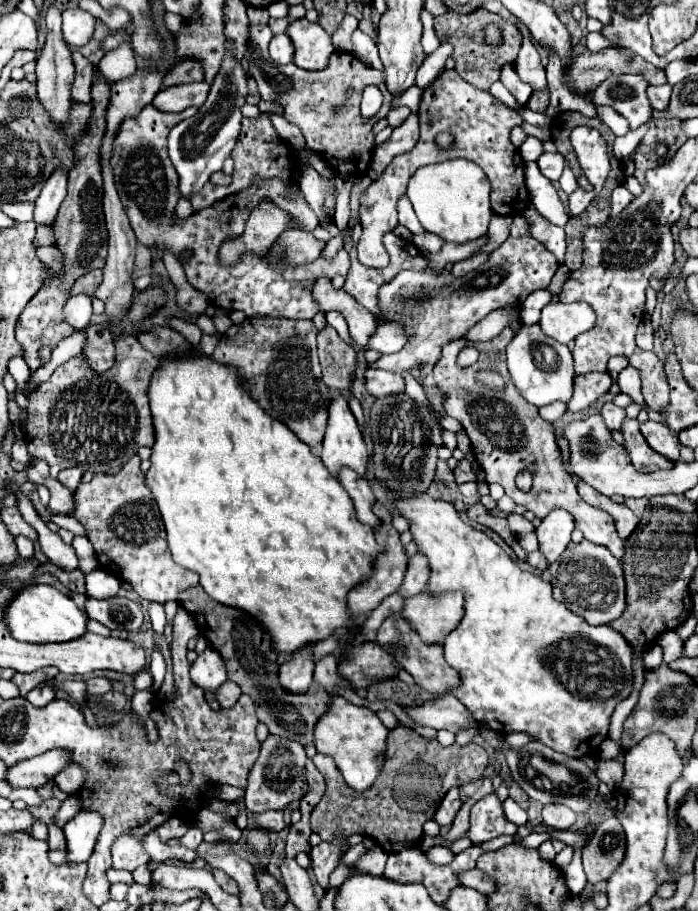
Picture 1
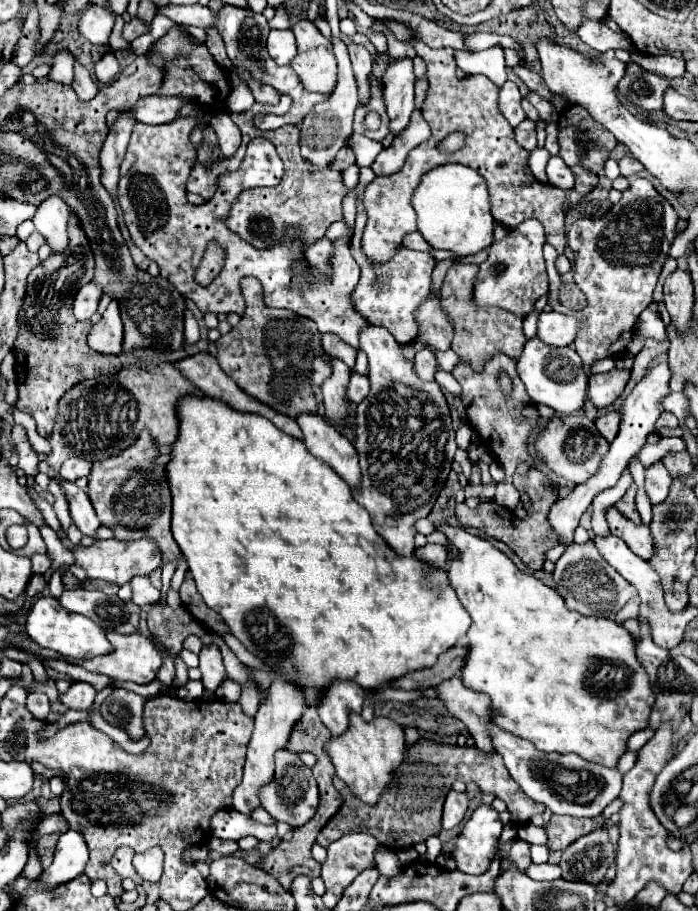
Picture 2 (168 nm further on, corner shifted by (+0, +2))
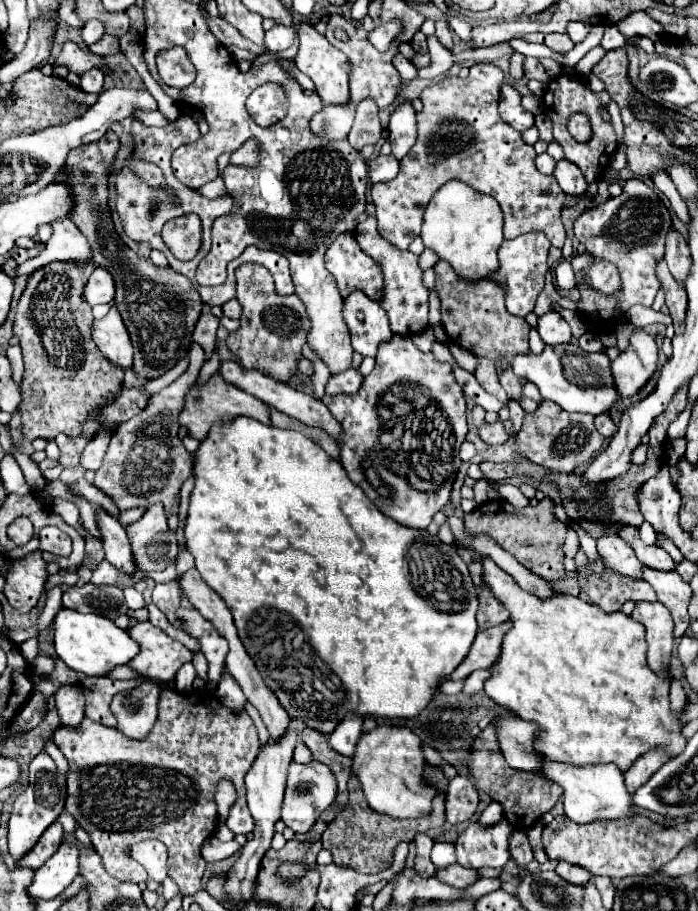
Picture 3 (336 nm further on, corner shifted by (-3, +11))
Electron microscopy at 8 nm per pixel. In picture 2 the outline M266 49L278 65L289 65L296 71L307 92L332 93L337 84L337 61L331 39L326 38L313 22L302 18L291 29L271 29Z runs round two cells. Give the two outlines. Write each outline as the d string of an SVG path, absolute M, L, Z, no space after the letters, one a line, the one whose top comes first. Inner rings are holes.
M306 18L294 22L291 30L296 37L297 53L289 66L296 71L307 92L332 93L337 84L337 61L331 39L326 38L321 30Z
M271 29L266 49L278 65L290 65L297 53L297 42L291 29Z

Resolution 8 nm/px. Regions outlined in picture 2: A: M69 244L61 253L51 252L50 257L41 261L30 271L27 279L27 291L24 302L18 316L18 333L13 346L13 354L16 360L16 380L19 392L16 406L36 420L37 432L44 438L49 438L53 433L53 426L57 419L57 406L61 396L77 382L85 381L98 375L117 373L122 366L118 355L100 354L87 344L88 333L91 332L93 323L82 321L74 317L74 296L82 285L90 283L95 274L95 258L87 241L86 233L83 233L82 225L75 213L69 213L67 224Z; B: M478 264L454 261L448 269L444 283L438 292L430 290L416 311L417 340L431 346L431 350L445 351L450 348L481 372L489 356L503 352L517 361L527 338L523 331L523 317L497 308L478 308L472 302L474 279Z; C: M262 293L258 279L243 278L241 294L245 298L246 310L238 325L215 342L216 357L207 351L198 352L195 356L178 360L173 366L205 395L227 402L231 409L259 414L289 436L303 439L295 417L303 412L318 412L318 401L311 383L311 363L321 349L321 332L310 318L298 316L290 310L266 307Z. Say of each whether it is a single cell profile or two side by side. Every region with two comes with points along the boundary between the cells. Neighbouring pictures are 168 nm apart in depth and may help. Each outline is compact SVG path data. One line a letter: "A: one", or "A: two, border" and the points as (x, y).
A: one
B: two, border (439, 292), (441, 307), (449, 317), (454, 328), (451, 347)
C: two, border (215, 357), (219, 367), (242, 390), (278, 412), (294, 419)

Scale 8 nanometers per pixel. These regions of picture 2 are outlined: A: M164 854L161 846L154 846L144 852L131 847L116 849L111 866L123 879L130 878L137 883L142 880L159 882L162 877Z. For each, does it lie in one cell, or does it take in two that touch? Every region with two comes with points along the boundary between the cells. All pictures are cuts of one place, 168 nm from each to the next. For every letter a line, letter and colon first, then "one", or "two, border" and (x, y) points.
A: two, border (136, 852), (132, 857), (132, 865), (135, 872), (142, 879)

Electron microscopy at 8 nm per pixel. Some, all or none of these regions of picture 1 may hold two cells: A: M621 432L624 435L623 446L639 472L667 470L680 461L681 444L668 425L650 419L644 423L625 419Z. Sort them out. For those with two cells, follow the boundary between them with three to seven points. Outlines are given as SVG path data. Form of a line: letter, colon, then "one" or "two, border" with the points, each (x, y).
A: two, border (639, 423), (639, 430), (645, 441), (672, 463)

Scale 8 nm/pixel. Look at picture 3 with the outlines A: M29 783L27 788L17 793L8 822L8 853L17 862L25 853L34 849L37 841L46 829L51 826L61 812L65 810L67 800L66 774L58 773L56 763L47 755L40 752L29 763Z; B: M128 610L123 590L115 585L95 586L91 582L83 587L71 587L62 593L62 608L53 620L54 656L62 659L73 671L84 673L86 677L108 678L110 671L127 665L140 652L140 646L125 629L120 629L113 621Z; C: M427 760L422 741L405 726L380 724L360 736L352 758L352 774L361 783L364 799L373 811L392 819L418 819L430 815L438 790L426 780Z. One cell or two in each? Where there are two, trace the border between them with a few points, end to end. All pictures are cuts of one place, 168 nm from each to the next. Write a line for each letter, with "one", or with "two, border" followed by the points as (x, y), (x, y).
A: one
B: two, border (62, 608), (70, 608), (83, 613), (95, 612), (112, 621)
C: one

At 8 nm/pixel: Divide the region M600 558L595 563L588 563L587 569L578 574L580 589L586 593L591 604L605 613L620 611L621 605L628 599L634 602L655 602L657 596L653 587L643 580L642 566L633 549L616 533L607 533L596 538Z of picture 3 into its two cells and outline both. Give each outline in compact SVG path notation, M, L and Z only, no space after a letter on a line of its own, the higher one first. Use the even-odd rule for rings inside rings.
M607 533L596 538L597 550L608 571L620 578L642 581L642 566L633 549L616 533Z
M598 558L595 563L588 563L587 569L578 574L578 583L591 604L605 613L620 611L621 605L628 599L634 602L657 601L656 593L649 583L620 578L607 570L603 558Z

